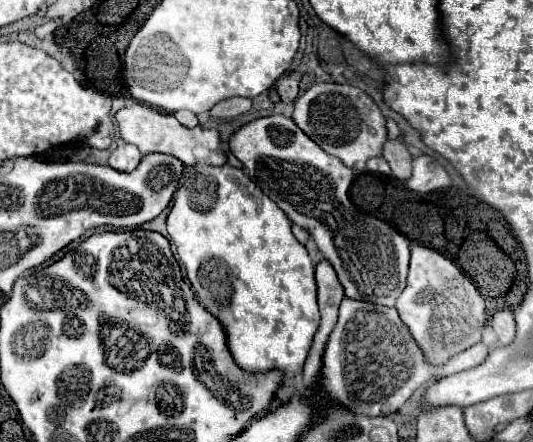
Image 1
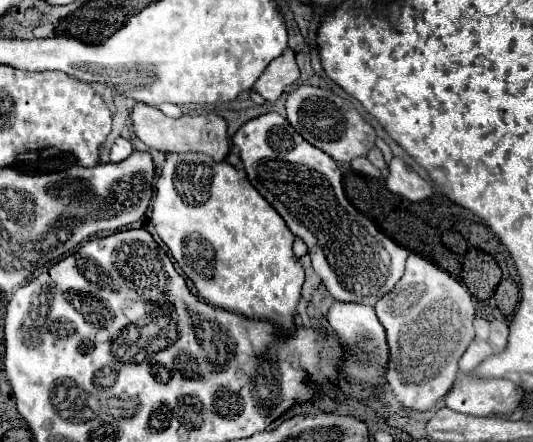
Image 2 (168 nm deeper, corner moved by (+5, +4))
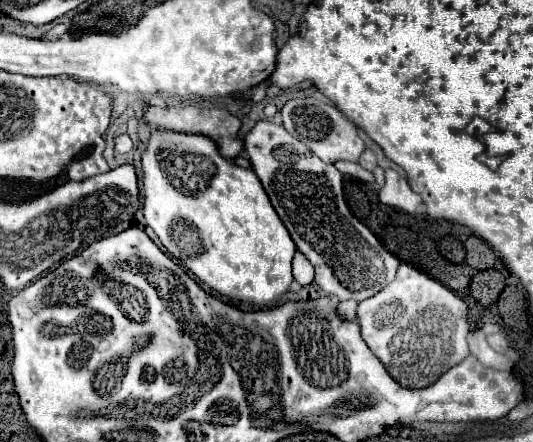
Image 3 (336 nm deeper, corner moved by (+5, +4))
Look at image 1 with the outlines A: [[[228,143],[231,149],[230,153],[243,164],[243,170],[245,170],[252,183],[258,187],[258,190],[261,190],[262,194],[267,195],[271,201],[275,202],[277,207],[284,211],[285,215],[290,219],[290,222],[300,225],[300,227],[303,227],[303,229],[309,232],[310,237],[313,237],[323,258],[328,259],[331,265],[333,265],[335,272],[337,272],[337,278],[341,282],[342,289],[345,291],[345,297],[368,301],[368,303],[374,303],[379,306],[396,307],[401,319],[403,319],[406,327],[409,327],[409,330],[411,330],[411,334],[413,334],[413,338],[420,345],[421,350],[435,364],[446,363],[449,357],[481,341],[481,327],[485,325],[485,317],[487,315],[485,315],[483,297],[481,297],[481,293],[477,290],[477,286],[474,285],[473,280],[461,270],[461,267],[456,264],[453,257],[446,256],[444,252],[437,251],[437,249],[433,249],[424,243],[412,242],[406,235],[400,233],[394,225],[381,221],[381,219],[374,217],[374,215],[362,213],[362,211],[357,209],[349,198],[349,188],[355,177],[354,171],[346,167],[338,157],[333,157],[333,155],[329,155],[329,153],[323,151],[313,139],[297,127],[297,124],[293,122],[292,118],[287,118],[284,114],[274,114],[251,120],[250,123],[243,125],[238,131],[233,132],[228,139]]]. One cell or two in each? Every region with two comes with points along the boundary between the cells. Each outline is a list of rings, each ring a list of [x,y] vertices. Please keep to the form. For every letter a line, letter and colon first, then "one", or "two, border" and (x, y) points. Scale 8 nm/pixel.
A: two, border (412, 242), (409, 247), (409, 265), (405, 286), (402, 293), (396, 299), (395, 306)

